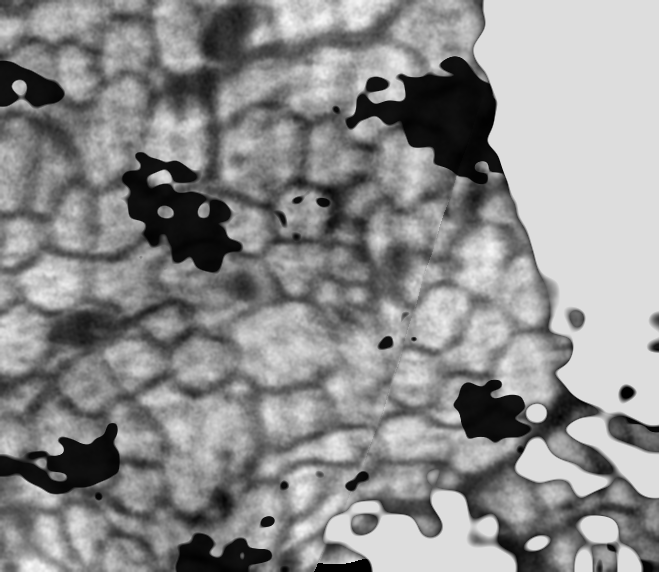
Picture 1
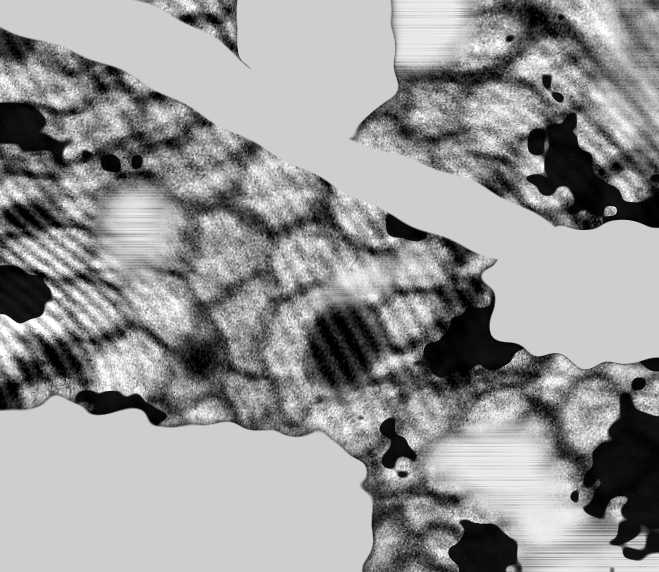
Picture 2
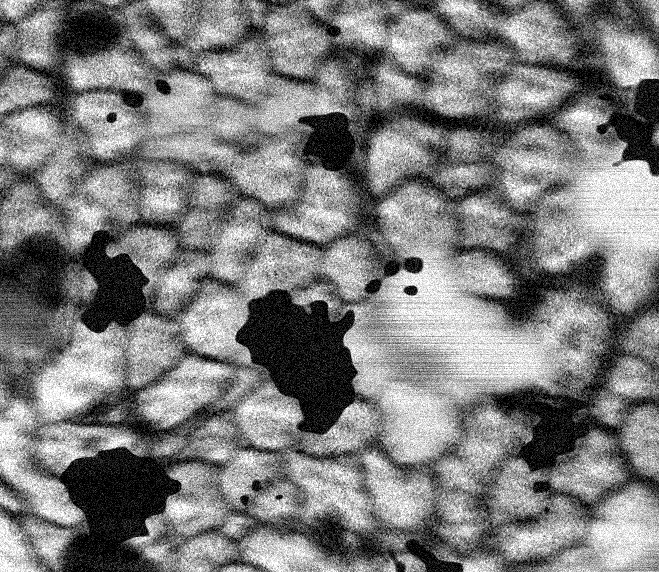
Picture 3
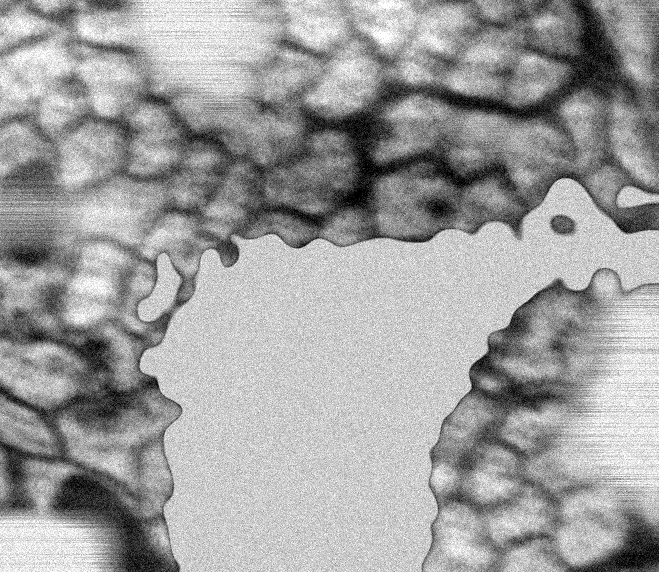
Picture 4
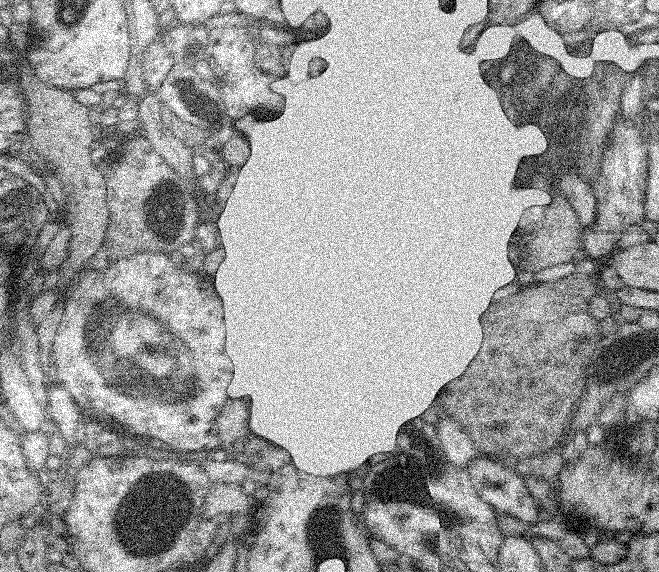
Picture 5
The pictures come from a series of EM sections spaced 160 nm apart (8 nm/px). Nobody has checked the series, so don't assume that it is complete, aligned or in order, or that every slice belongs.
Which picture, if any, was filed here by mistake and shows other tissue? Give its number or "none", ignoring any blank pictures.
5

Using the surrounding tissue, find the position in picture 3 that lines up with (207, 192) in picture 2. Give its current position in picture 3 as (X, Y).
(274, 196)

